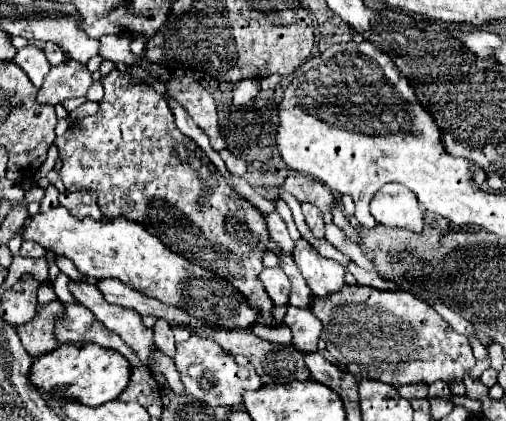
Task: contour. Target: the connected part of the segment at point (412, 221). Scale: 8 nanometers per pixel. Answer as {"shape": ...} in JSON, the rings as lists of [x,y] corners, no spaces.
{"shape":[[[400,184],[382,186],[370,202],[370,212],[384,226],[406,228],[412,232],[422,232],[424,228],[424,214],[416,196]]]}

